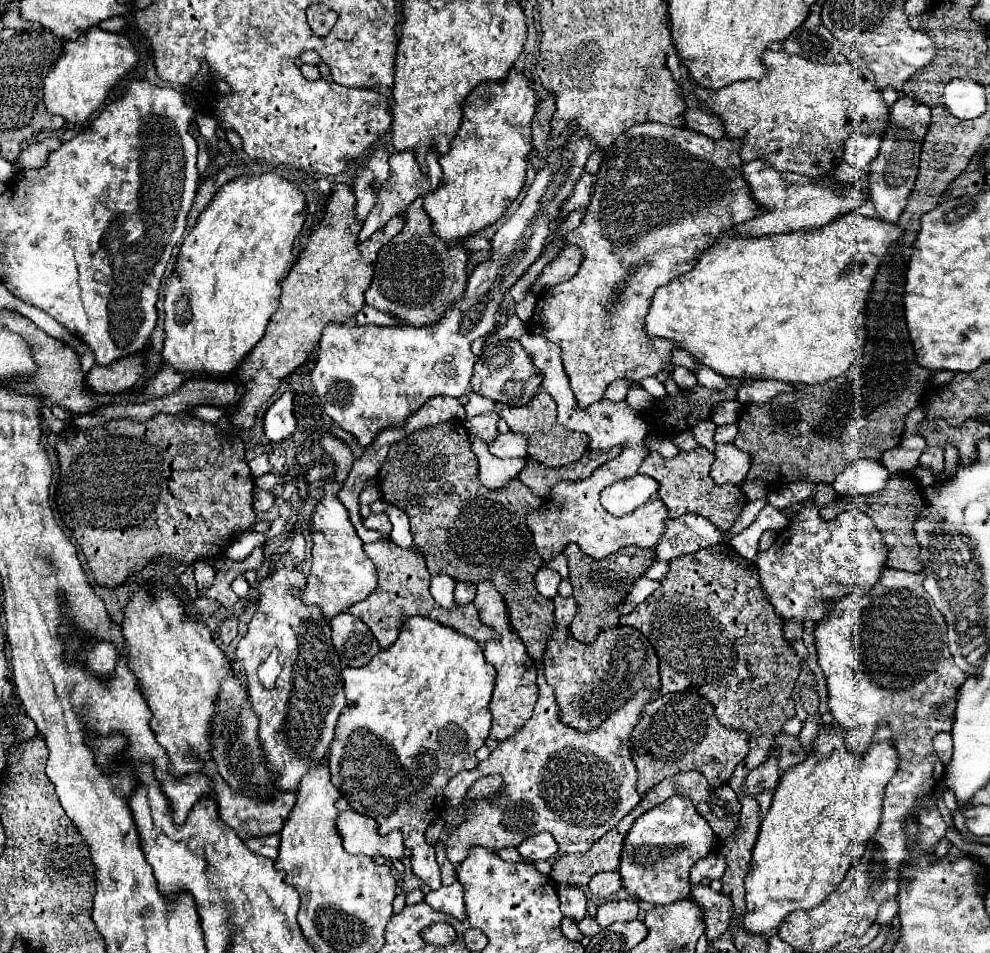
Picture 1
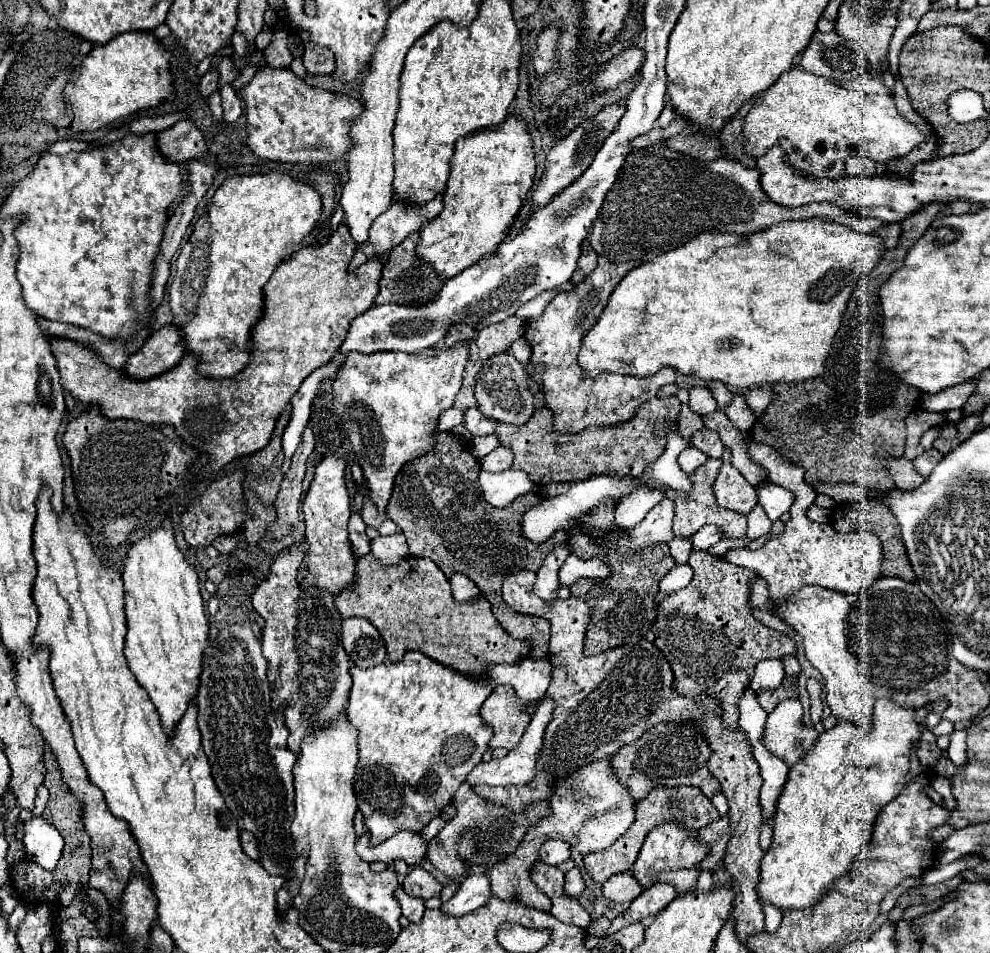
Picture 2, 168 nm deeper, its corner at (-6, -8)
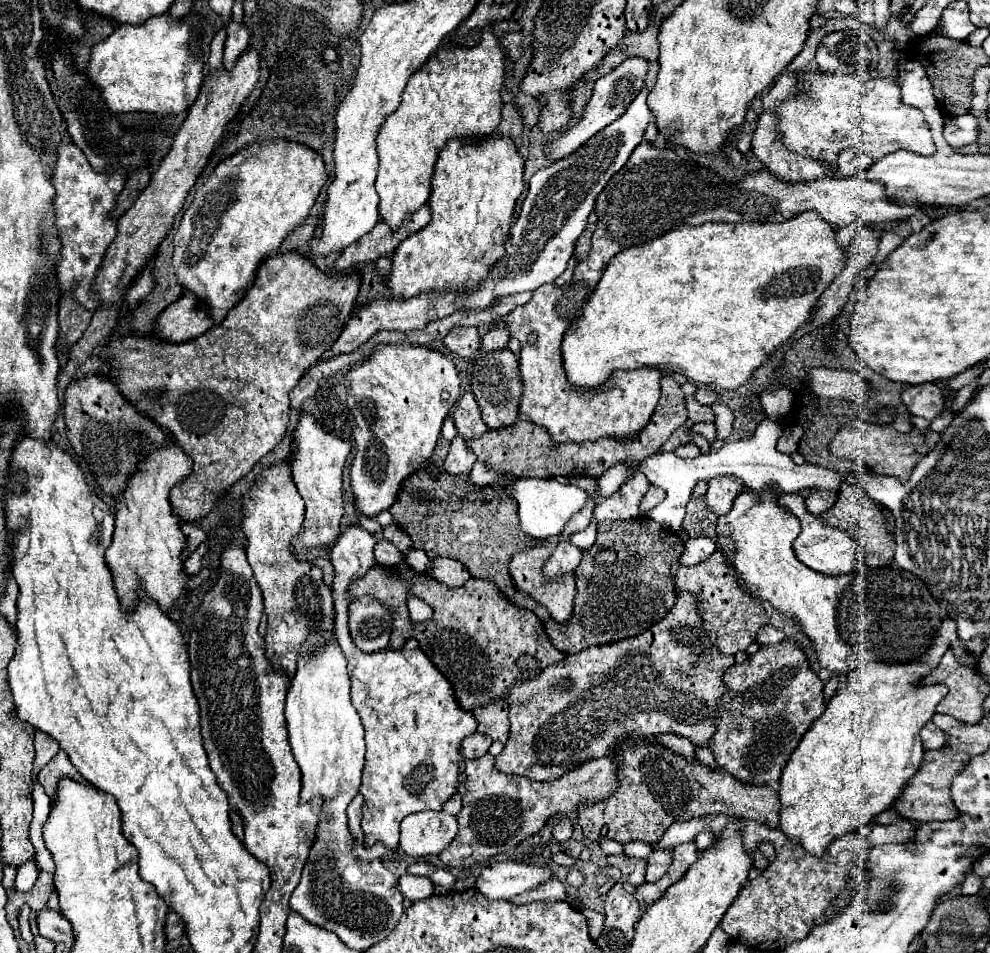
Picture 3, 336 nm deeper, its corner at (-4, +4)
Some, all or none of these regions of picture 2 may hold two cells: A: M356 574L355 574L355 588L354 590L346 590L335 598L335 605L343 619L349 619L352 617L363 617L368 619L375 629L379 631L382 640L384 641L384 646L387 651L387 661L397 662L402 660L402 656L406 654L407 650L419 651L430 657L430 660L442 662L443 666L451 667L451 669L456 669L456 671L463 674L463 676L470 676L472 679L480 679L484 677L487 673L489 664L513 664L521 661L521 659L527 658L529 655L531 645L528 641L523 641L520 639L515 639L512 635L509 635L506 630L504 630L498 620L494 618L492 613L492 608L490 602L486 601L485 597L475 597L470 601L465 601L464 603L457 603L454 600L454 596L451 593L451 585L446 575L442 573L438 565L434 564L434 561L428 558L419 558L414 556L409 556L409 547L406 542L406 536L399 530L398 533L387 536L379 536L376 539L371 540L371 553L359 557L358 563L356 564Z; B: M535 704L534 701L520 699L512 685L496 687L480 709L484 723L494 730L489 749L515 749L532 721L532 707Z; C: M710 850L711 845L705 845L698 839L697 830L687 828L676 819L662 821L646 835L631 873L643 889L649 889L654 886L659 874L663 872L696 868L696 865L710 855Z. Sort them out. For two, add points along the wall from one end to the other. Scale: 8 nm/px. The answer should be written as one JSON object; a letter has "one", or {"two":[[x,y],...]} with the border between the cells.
{"A":{"two":[[372,552],[382,564],[395,564],[409,556]]},"B":"one","C":"one"}

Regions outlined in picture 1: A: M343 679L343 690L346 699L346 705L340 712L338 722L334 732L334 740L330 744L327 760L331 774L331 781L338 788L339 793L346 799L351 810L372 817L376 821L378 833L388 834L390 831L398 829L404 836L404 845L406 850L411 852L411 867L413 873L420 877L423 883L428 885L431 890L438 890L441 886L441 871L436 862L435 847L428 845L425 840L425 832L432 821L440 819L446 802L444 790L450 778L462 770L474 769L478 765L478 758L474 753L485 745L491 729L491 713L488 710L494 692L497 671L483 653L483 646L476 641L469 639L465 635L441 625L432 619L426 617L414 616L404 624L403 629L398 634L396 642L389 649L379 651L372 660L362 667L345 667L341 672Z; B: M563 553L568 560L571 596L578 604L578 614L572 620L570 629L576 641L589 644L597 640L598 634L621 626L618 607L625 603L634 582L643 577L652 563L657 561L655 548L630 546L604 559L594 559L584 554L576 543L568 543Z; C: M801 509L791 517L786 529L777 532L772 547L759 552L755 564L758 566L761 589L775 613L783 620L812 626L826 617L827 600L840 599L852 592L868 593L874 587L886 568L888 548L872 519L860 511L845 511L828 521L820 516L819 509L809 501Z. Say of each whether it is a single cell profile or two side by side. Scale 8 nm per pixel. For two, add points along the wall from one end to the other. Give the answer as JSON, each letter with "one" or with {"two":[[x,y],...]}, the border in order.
{"A":"one","B":"one","C":"one"}

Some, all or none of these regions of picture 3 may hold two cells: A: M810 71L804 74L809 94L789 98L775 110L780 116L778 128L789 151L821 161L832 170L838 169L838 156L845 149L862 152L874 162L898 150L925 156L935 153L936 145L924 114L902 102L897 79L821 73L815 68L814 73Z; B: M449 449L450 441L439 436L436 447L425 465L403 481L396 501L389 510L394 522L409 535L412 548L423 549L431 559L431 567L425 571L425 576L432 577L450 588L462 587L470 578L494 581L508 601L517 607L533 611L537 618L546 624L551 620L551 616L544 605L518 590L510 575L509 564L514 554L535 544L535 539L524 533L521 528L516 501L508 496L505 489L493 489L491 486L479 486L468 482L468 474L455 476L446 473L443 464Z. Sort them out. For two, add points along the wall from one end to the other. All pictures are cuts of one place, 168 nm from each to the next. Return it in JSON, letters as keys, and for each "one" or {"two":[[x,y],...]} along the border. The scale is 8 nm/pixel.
{"A":"one","B":{"two":[[431,560],[437,557],[453,558],[468,571],[471,577]]}}

